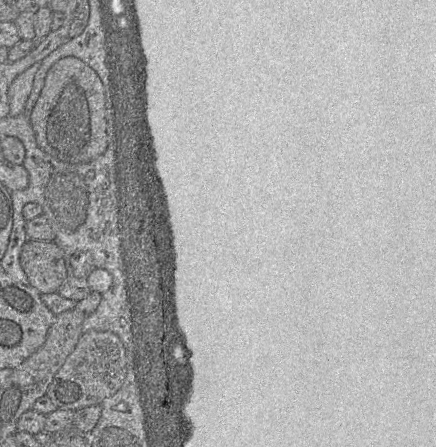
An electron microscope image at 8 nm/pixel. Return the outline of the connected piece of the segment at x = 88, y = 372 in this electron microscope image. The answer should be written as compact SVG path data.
M85 331L54 375L46 395L57 409L77 411L99 405L120 388L125 373L125 350L120 339L111 332Z

